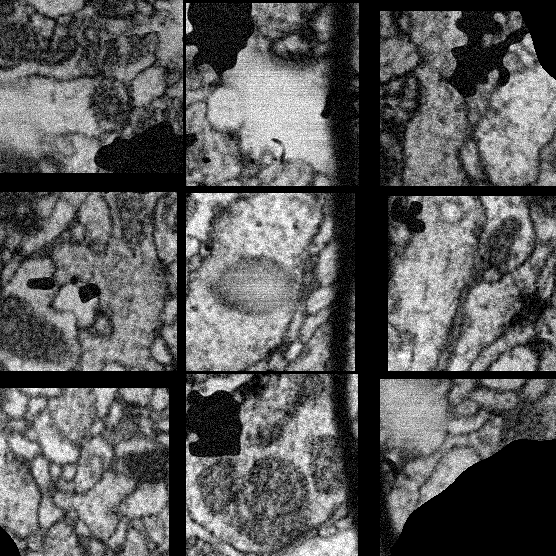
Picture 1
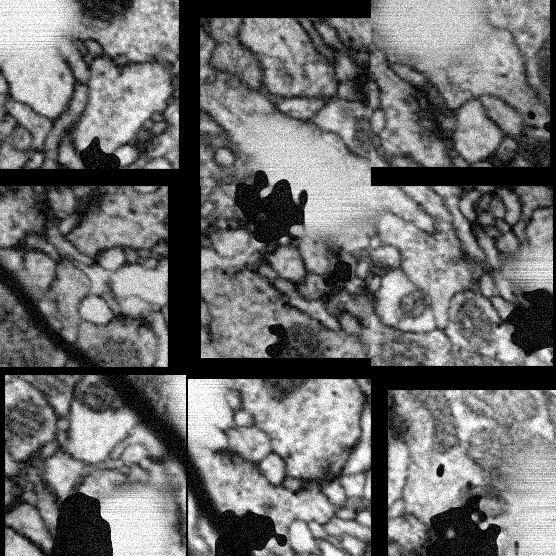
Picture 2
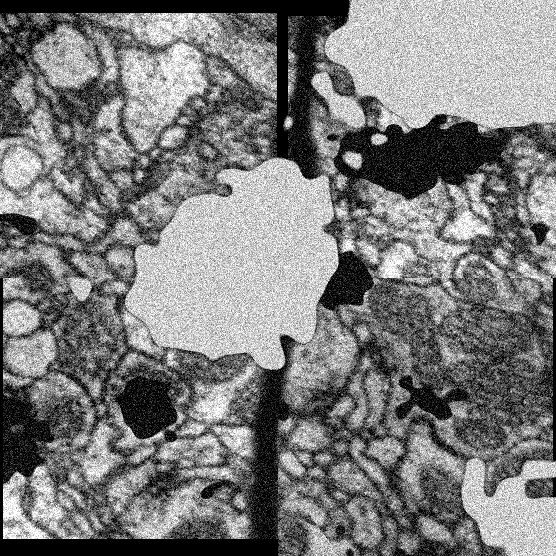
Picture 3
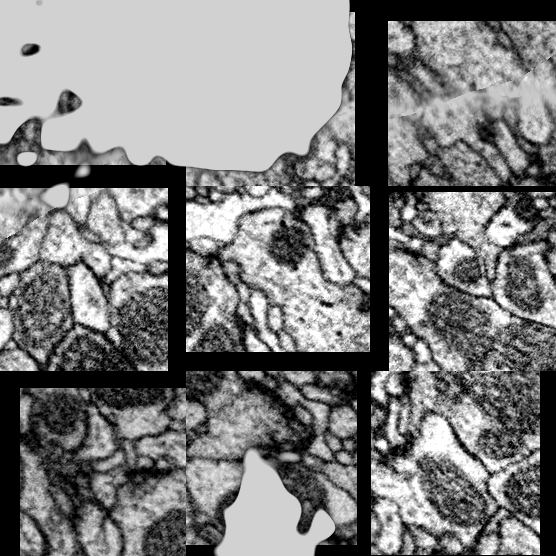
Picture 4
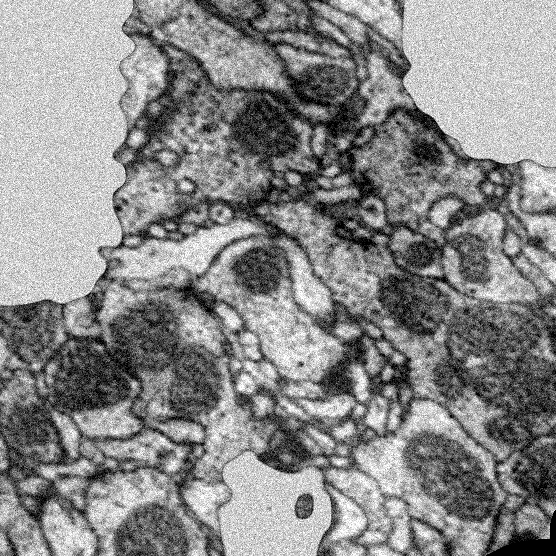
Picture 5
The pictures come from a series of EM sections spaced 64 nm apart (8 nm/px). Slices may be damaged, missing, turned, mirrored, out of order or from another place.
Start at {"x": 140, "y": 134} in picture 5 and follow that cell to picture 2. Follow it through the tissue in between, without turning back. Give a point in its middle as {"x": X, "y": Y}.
{"x": 128, "y": 155}

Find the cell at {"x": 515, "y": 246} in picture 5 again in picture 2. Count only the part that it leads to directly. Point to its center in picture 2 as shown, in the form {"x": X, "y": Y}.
{"x": 486, "y": 286}

